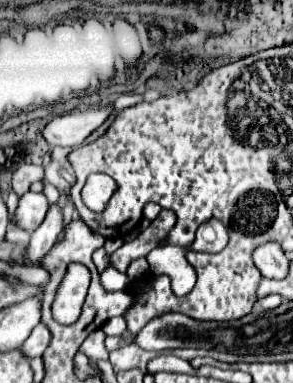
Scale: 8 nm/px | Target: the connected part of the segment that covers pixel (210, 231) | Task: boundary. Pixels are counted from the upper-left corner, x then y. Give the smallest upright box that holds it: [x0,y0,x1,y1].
[189,219,228,253]

